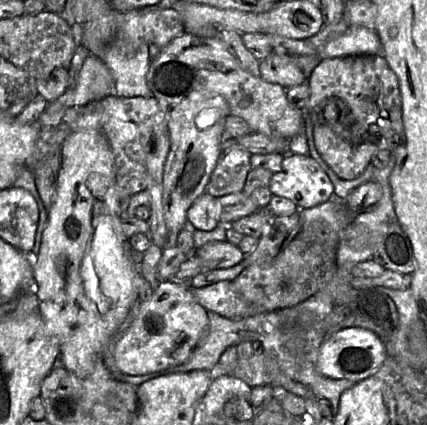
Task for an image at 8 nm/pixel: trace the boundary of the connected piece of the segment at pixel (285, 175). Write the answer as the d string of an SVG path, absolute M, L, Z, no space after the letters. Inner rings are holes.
M285 155L282 169L272 174L269 187L273 195L289 199L298 209L312 208L334 197L334 187L327 174L317 161L308 155Z

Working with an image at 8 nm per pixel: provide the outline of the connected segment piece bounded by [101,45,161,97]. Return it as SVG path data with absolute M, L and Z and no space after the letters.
M143 45L132 57L120 56L118 53L107 52L101 57L111 71L114 79L114 95L119 97L151 97L152 92L147 85L146 76L151 62L159 55L161 49L151 45L148 49Z

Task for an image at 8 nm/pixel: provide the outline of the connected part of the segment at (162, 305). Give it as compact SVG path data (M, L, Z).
M159 282L150 298L141 306L136 318L117 341L114 351L115 372L129 376L145 375L184 363L198 346L209 327L208 311L196 300L188 282Z

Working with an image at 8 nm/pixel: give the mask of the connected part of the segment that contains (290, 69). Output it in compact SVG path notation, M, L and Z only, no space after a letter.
M274 51L259 63L259 76L271 83L279 84L285 89L306 82L303 71L293 62L289 55L278 55Z

